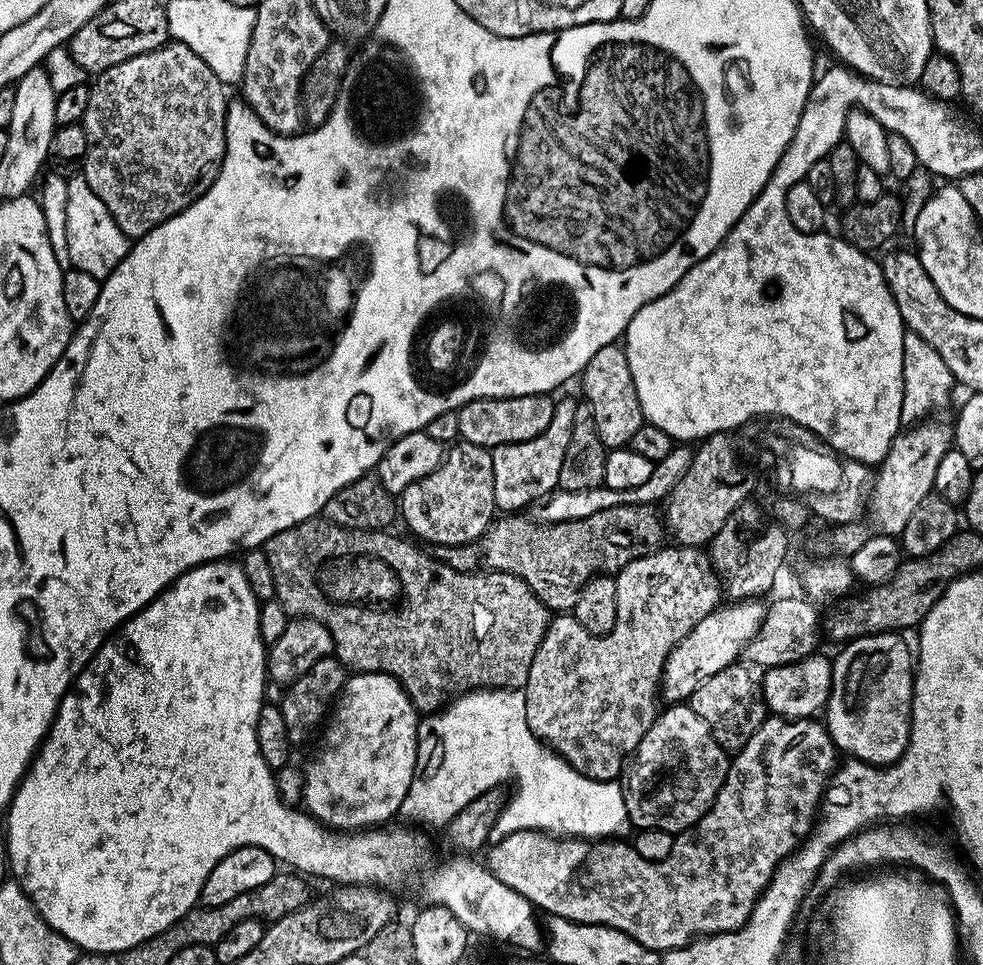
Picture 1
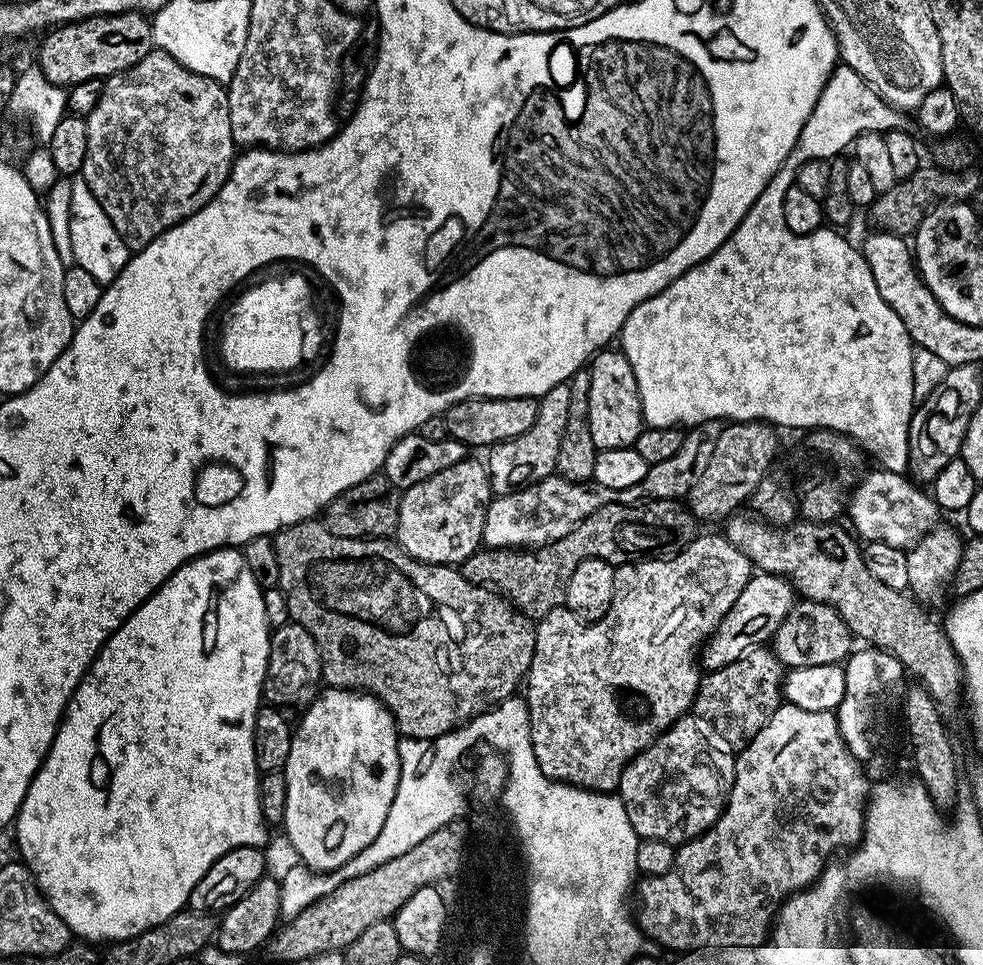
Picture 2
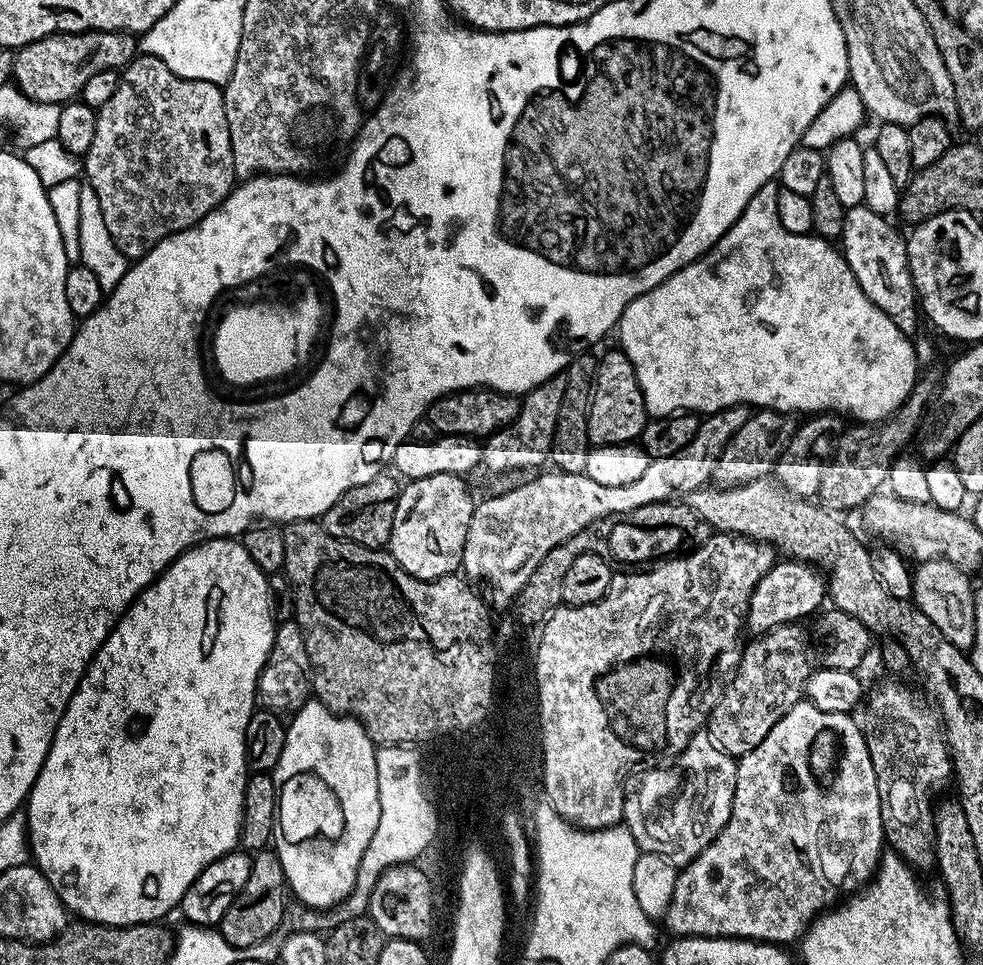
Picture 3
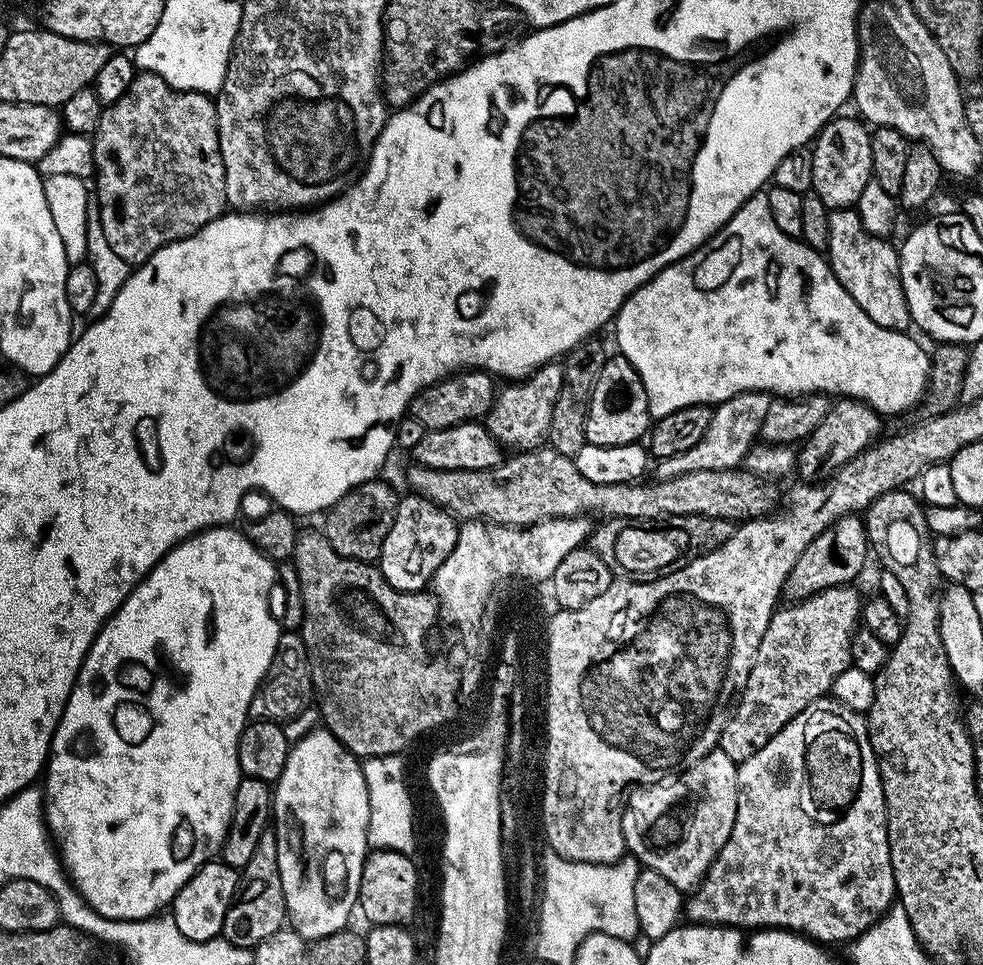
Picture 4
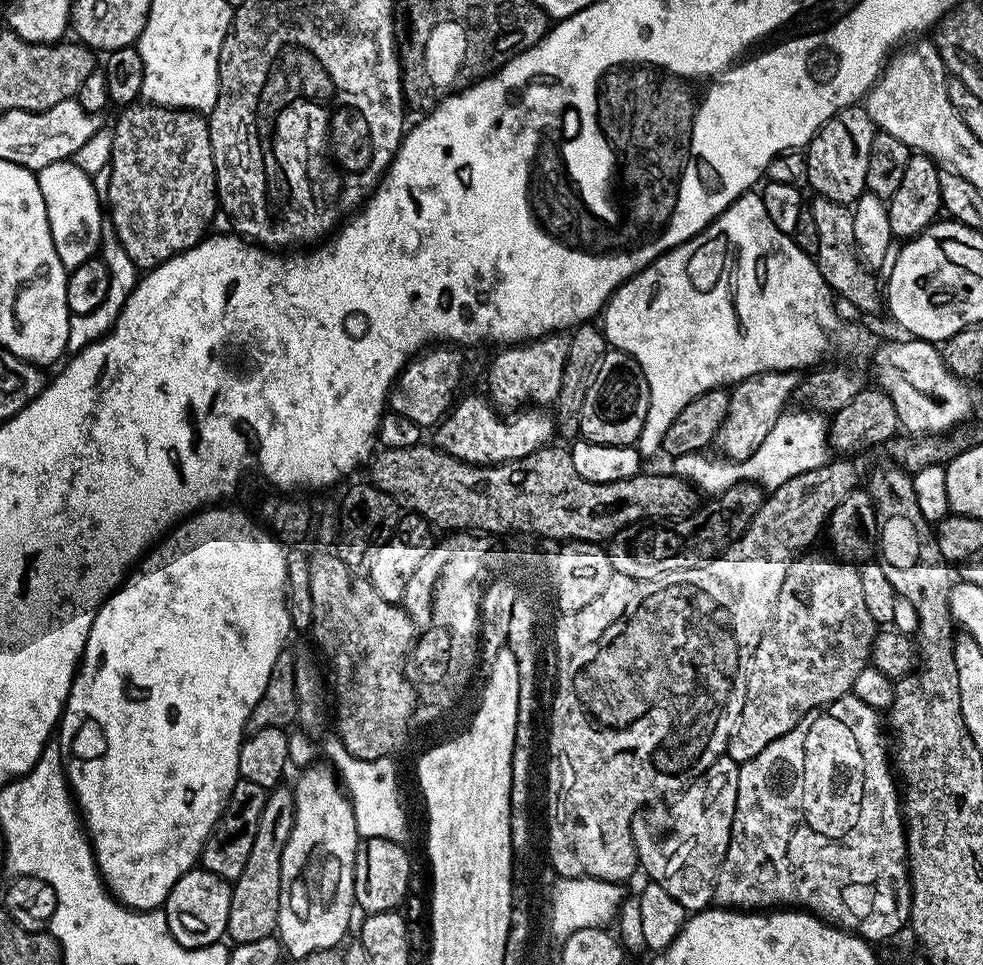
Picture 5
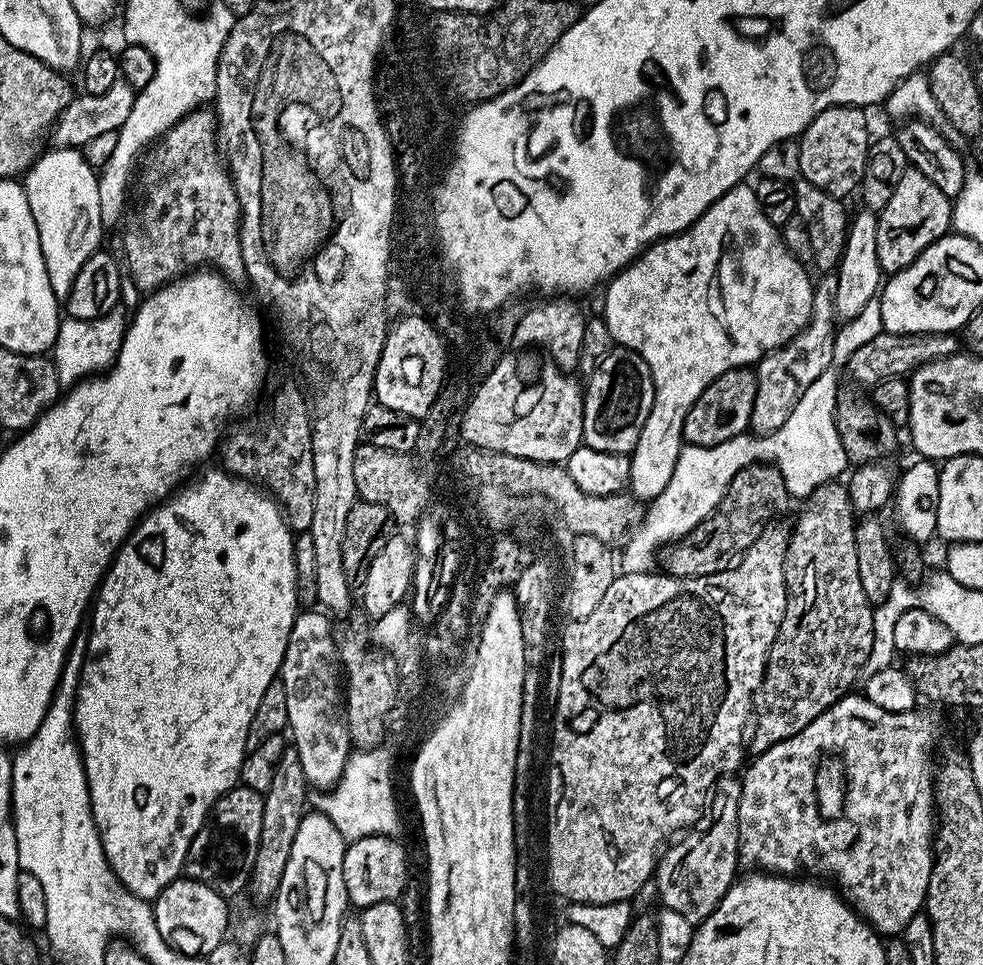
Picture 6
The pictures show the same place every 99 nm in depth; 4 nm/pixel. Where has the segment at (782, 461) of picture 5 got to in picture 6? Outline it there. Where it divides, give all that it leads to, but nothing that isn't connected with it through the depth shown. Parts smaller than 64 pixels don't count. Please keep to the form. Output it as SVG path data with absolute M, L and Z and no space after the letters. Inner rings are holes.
M879 295L872 296L858 315L849 317L843 324L834 333L830 366L806 388L806 393L795 404L786 422L761 441L761 457L771 459L782 474L787 492L793 499L806 500L818 486L839 479L846 466L849 467L850 461L835 424L835 403L842 384L837 370L843 371L854 351L883 331ZM744 433L727 439L718 446L681 445L673 459L674 470L666 489L647 503L644 523L638 529L640 534L644 533L645 538L640 537L640 534L630 536L624 551L630 556L636 556L652 545L666 546L685 536L694 526L700 525L717 508L738 470L753 463L751 439L753 437L749 433Z

